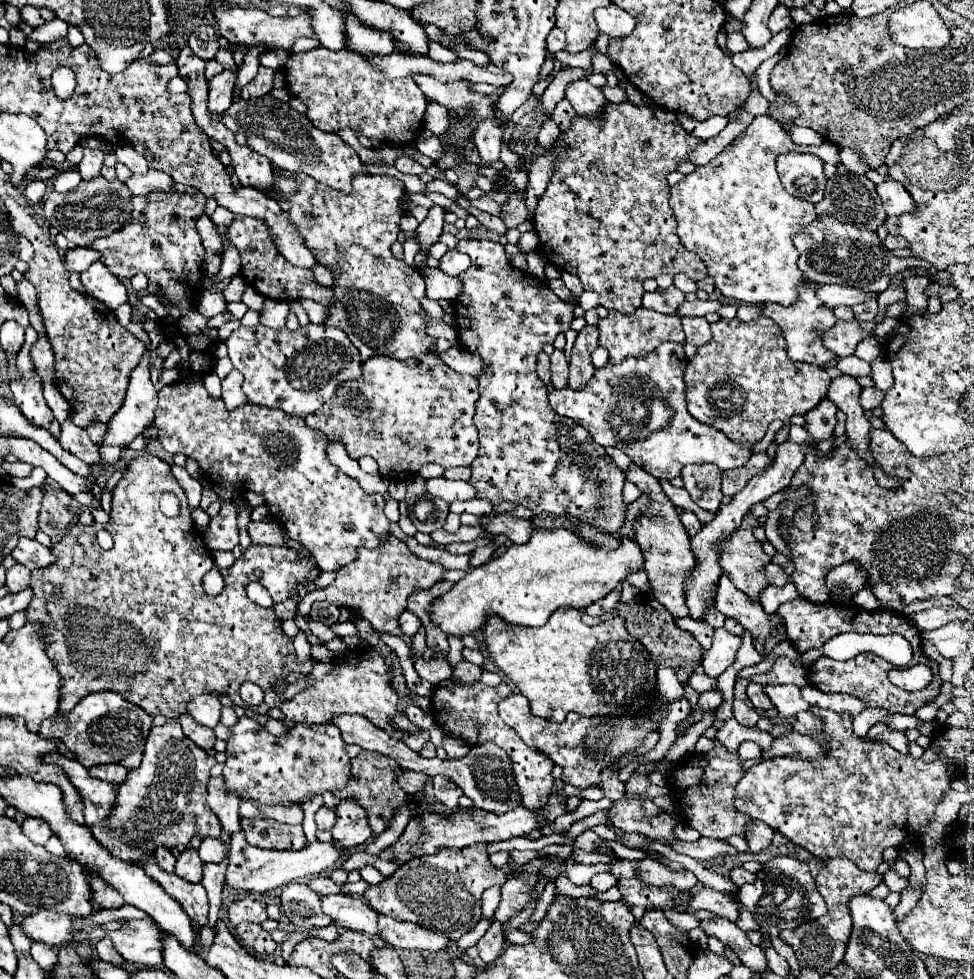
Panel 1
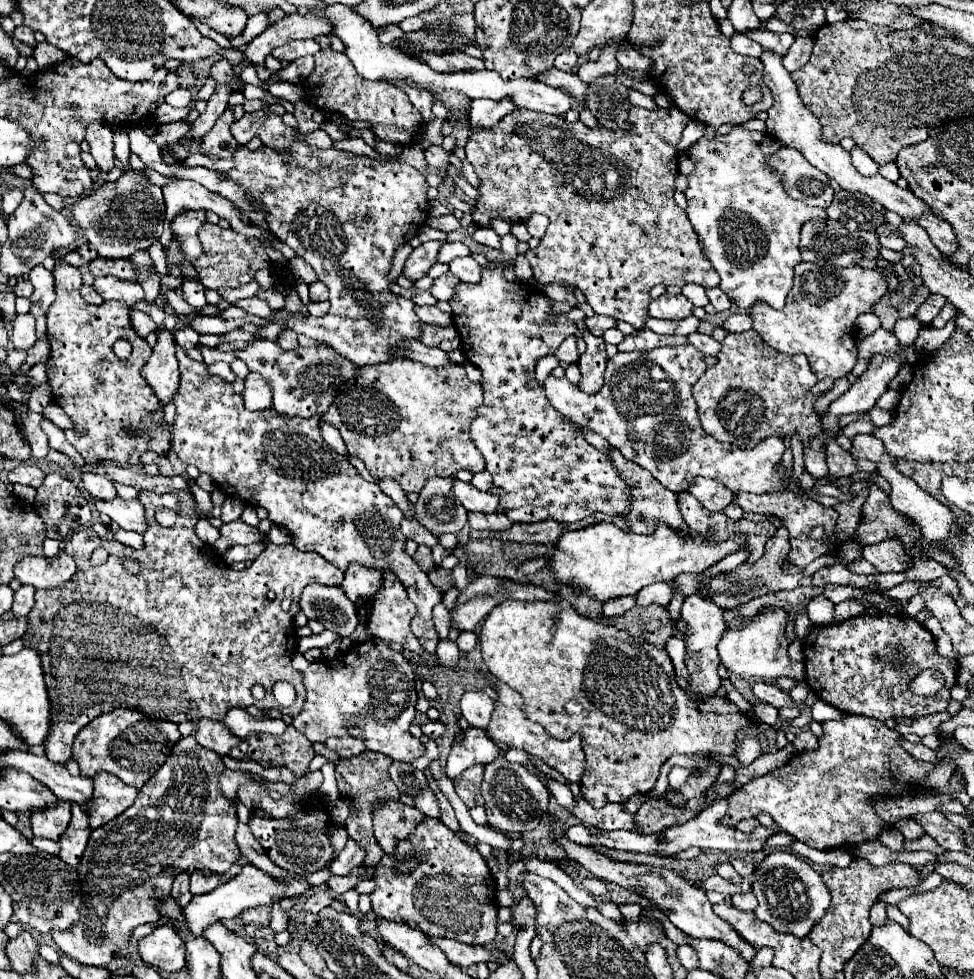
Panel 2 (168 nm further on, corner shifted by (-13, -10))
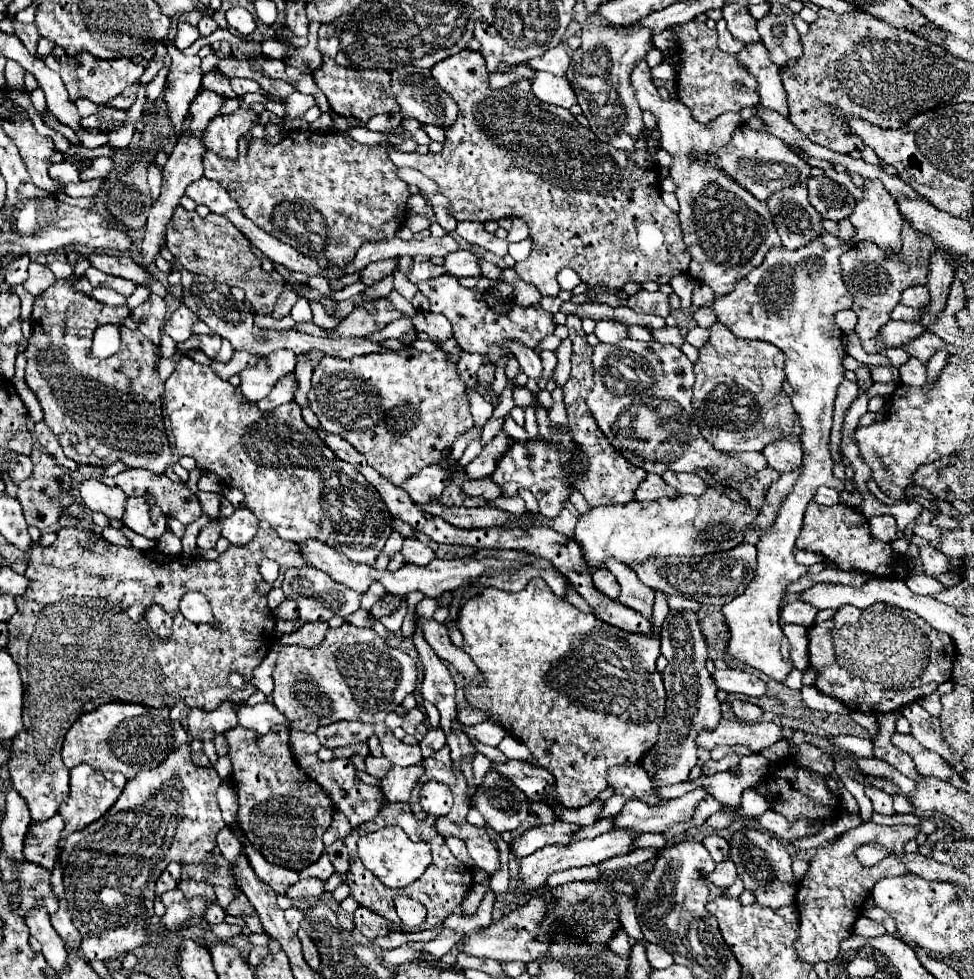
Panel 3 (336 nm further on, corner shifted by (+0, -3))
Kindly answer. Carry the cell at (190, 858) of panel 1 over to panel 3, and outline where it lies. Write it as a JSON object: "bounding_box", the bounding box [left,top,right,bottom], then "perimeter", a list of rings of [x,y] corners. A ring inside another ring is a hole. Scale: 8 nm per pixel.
{"bounding_box":[177,879,213,899],"perimeter":[[[185,879],[185,881],[179,881],[177,887],[187,895],[203,895],[203,897],[209,897],[213,899],[213,887],[209,883],[201,883],[201,881],[193,881],[193,879]]]}

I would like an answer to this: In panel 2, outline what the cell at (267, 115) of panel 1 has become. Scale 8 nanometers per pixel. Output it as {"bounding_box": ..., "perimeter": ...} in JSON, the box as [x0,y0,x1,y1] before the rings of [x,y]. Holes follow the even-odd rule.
{"bounding_box":[230,108,302,152],"perimeter":[[[266,108],[252,114],[244,114],[230,126],[230,130],[238,144],[246,144],[254,136],[260,136],[264,146],[270,146],[274,150],[278,148],[280,152],[286,152],[286,148],[290,148],[294,142],[300,142],[302,136],[298,128],[286,126],[280,116],[268,112]]]}

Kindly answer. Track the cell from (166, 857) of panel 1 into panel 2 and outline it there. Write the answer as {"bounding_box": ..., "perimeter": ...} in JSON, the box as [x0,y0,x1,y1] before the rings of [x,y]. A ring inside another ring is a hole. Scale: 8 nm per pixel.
{"bounding_box":[172,872,192,908],"perimeter":[[[180,872],[180,874],[176,874],[174,886],[172,886],[172,898],[174,898],[182,908],[184,908],[184,906],[190,902],[190,898],[192,898],[192,894],[190,894],[190,890],[188,890],[188,880],[190,880],[188,872]]]}

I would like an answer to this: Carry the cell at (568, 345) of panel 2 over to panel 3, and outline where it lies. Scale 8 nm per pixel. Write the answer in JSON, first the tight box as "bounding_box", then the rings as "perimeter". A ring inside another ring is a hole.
{"bounding_box":[493,362,509,397],"perimeter":[[[496,362],[496,370],[495,370],[495,380],[493,383],[493,391],[495,393],[495,396],[498,397],[506,385],[509,383],[506,376],[505,376],[505,370],[500,369],[500,362]],[[498,367],[498,368],[497,368]]]}

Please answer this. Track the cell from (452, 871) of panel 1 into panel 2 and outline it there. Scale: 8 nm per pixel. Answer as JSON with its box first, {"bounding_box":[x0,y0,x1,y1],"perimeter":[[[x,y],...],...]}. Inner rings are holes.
{"bounding_box":[370,816,496,946],"perimeter":[[[426,816],[410,838],[398,842],[396,856],[404,854],[422,854],[424,862],[410,874],[396,874],[390,870],[390,856],[384,854],[374,868],[376,888],[370,892],[370,902],[380,918],[472,946],[486,946],[496,938],[496,884],[476,848],[464,844],[442,820]]]}

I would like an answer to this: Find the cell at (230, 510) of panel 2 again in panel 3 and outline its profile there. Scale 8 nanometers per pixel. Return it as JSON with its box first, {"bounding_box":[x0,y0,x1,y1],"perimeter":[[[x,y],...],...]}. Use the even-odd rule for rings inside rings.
{"bounding_box":[197,491,221,517],"perimeter":[[[199,491],[197,497],[201,499],[201,507],[203,513],[209,517],[219,517],[219,509],[221,509],[221,493],[203,493]]]}

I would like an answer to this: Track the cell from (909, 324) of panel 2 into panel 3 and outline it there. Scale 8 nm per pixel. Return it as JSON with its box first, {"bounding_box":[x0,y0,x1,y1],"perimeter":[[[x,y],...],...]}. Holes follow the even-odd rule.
{"bounding_box":[891,305,921,321],"perimeter":[[[897,305],[895,309],[893,309],[893,313],[891,313],[891,319],[903,319],[903,321],[917,321],[919,319],[919,315],[921,315],[921,311],[917,311],[917,309],[909,309],[909,307],[905,307],[905,305]]]}

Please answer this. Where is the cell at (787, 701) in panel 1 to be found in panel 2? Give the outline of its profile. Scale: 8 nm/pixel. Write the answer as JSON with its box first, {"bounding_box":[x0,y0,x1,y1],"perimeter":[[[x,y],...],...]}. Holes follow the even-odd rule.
{"bounding_box":[752,682,794,708],"perimeter":[[[754,682],[752,692],[758,700],[772,704],[774,708],[788,708],[794,704],[786,692],[782,692],[776,684],[770,684],[770,682]]]}

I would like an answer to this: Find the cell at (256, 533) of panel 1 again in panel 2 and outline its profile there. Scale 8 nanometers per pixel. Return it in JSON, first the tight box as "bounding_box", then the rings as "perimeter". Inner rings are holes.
{"bounding_box":[214,520,262,554],"perimeter":[[[234,520],[220,526],[220,538],[214,542],[214,548],[222,554],[232,546],[248,546],[252,542],[262,542],[262,534],[258,532],[258,528],[248,526],[242,520]]]}

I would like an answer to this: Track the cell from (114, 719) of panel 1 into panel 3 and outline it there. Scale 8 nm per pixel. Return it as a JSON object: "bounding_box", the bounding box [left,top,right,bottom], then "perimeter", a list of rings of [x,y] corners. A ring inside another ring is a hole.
{"bounding_box":[63,703,189,779],"perimeter":[[[105,703],[95,711],[81,715],[65,735],[63,763],[73,769],[87,763],[97,771],[123,773],[127,779],[135,777],[141,769],[153,769],[165,755],[187,743],[189,737],[179,721],[171,721],[167,709],[149,709],[145,705],[129,703]]]}

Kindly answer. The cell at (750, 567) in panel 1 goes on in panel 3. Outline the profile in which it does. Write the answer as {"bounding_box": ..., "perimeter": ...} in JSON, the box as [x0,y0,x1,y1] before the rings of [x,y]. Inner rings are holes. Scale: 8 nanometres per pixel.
{"bounding_box":[637,475,679,501],"perimeter":[[[647,475],[647,479],[637,487],[637,501],[659,501],[663,497],[675,499],[679,493],[667,485],[659,475]]]}

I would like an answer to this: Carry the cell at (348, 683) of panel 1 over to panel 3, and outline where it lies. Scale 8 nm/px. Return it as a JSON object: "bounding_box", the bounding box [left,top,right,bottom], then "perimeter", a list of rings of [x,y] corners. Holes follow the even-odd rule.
{"bounding_box":[273,623,421,767],"perimeter":[[[343,623],[339,629],[329,629],[319,647],[281,647],[273,681],[273,703],[287,717],[289,729],[315,733],[317,727],[343,719],[373,719],[375,735],[389,761],[401,767],[421,761],[419,747],[405,745],[385,727],[385,713],[395,711],[405,695],[415,689],[415,661],[399,649],[389,647],[373,629]]]}

